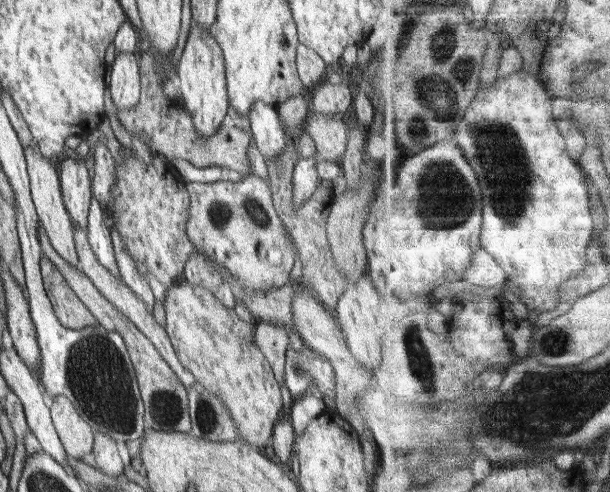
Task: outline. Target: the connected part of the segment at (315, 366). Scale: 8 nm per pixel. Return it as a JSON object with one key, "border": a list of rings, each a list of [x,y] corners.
{"border":[[[292,345],[286,349],[285,382],[293,399],[298,399],[310,392],[312,382],[316,382],[327,410],[334,410],[335,371],[329,361],[316,355],[308,345],[295,350]]]}

